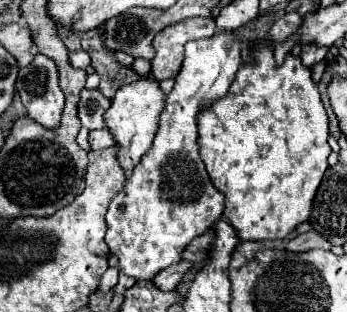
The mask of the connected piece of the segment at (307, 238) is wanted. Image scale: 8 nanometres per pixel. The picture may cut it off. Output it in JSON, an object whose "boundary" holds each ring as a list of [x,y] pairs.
{"boundary":[[[310,230],[306,234],[298,234],[296,238],[292,238],[286,244],[286,250],[288,252],[308,252],[308,250],[314,250],[314,248],[330,250],[330,244],[318,232],[314,232],[314,230]]]}

